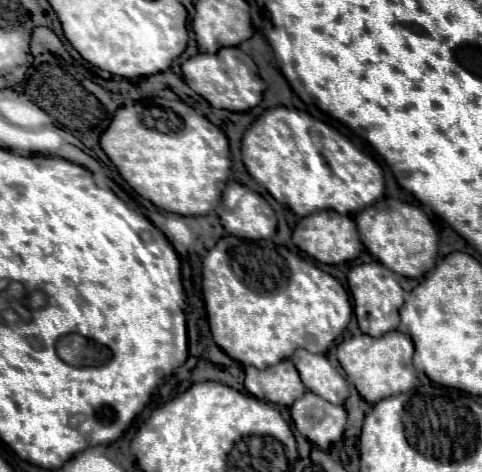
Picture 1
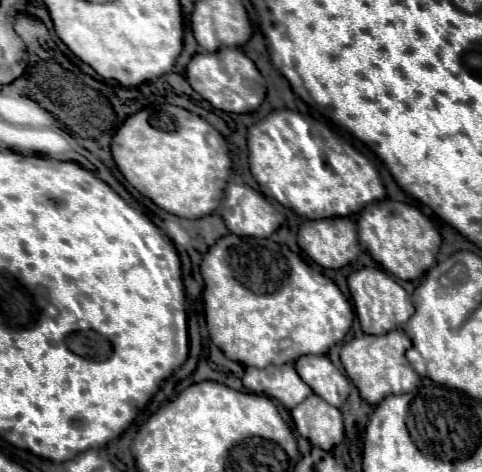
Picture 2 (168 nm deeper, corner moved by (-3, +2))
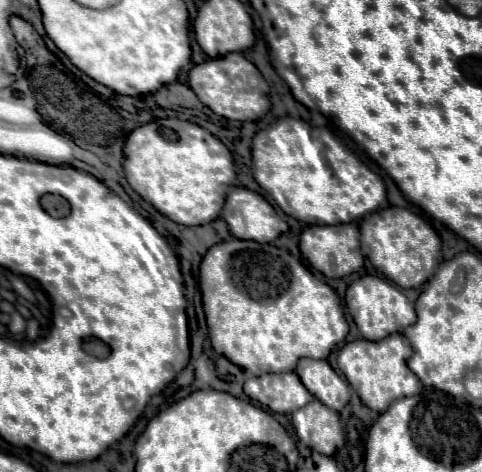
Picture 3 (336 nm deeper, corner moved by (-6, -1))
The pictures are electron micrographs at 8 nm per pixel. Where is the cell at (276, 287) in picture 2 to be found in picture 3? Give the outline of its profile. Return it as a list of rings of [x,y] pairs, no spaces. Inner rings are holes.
[[[230,238],[212,246],[200,264],[200,290],[214,350],[254,376],[268,372],[292,372],[296,362],[304,356],[328,358],[332,348],[344,342],[348,334],[338,294],[302,266],[288,250],[280,250],[274,244]]]

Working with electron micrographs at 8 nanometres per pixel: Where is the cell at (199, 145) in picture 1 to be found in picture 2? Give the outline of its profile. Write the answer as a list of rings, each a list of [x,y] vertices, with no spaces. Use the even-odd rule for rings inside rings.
[[[163,105],[161,109],[149,107],[149,109],[141,109],[141,113],[133,113],[133,117],[127,117],[125,125],[121,125],[121,129],[115,133],[111,141],[111,155],[123,177],[141,195],[149,197],[157,207],[187,219],[211,215],[219,207],[231,169],[229,149],[223,135],[217,129],[213,129],[205,119],[177,105]]]

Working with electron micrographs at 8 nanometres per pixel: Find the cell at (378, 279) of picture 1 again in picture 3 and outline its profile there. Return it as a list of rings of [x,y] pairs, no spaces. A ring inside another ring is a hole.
[[[364,276],[354,284],[350,284],[346,290],[346,306],[360,334],[366,340],[382,340],[398,332],[400,328],[406,328],[416,322],[416,312],[414,312],[414,306],[408,302],[408,298],[394,284],[378,276]]]

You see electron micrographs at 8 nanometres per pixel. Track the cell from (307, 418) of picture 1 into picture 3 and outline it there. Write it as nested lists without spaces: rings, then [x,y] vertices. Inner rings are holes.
[[[312,400],[304,408],[292,412],[292,426],[298,440],[320,454],[332,456],[340,446],[344,446],[344,432],[340,424],[340,414]],[[310,436],[310,442],[308,442]]]

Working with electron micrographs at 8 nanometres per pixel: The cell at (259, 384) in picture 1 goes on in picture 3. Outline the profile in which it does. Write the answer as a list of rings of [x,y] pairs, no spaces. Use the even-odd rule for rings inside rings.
[[[294,372],[248,378],[244,382],[244,392],[262,408],[280,414],[290,414],[314,400]]]

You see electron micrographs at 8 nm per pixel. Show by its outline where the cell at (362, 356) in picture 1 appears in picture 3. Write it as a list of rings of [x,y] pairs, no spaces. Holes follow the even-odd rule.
[[[392,334],[380,342],[370,342],[358,338],[348,342],[338,354],[338,368],[358,392],[360,400],[374,412],[384,412],[388,404],[404,396],[416,396],[422,390],[418,376],[406,366],[406,360],[412,356],[412,346],[402,334]]]

